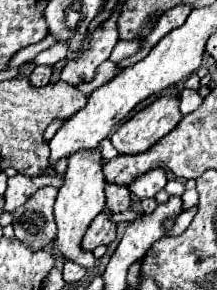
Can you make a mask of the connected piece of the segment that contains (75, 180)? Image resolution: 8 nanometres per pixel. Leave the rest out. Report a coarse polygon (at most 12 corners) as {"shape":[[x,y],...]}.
{"shape":[[99,149],[67,157],[55,249],[85,269],[81,237],[105,209]]}

